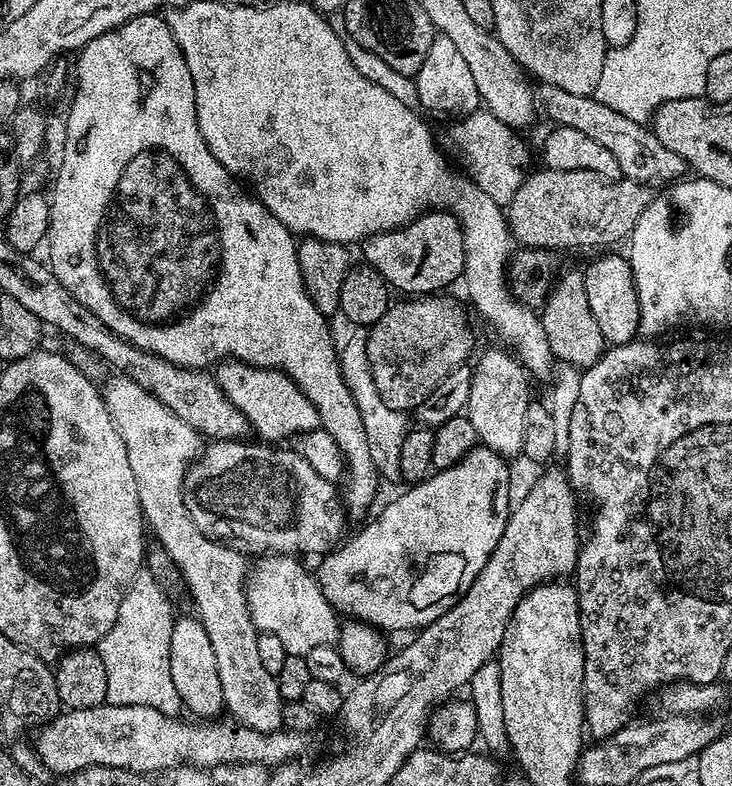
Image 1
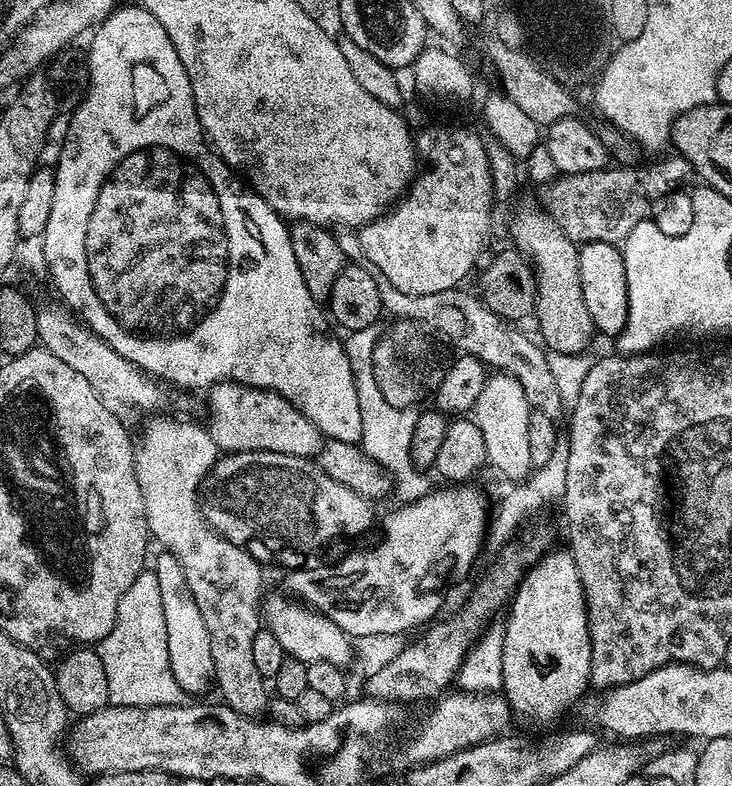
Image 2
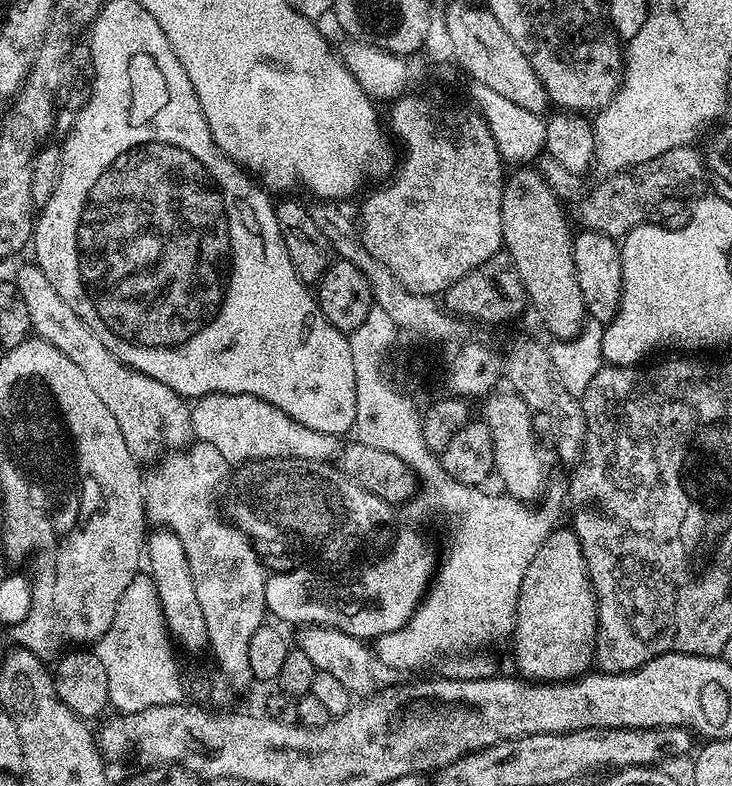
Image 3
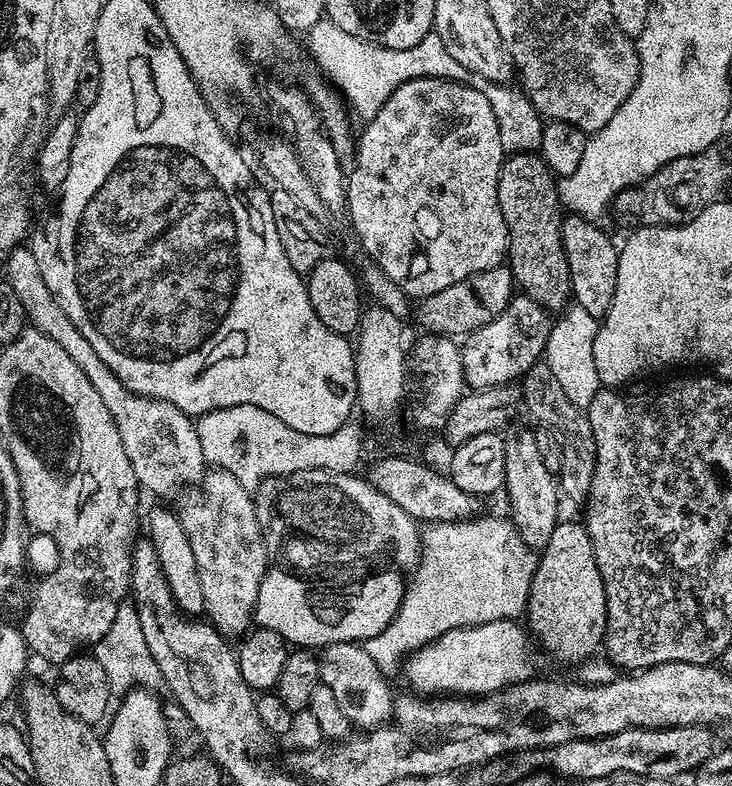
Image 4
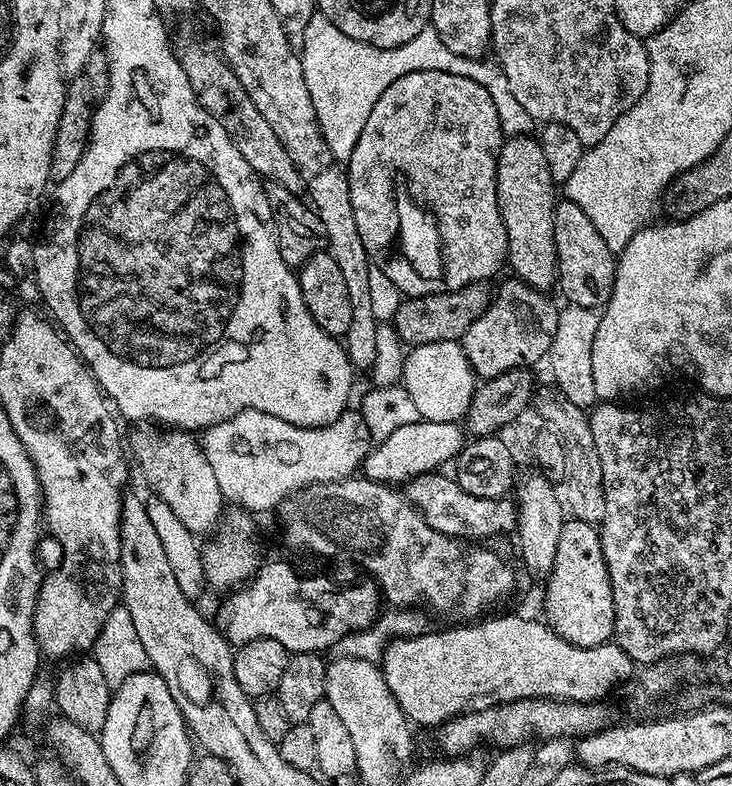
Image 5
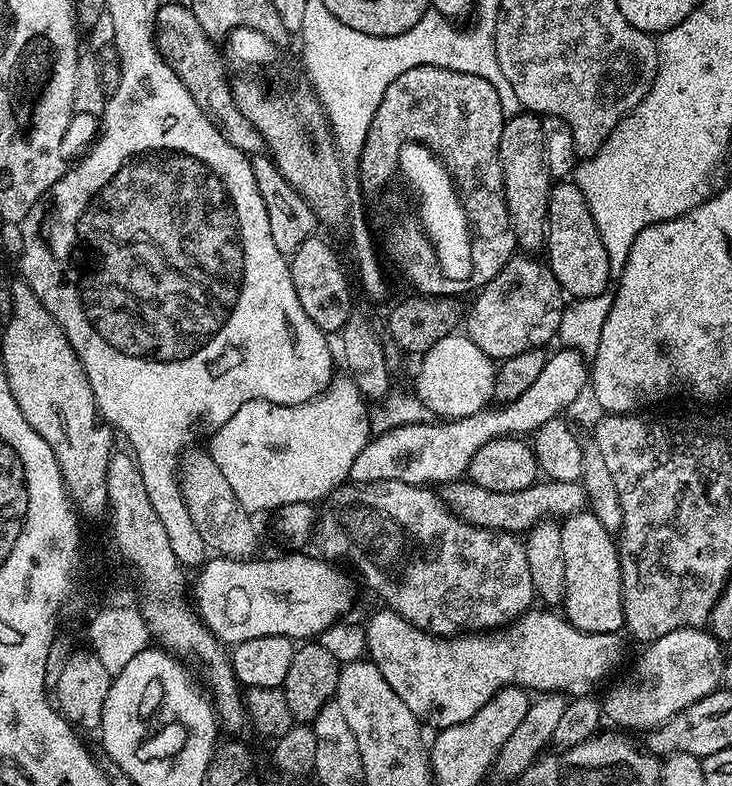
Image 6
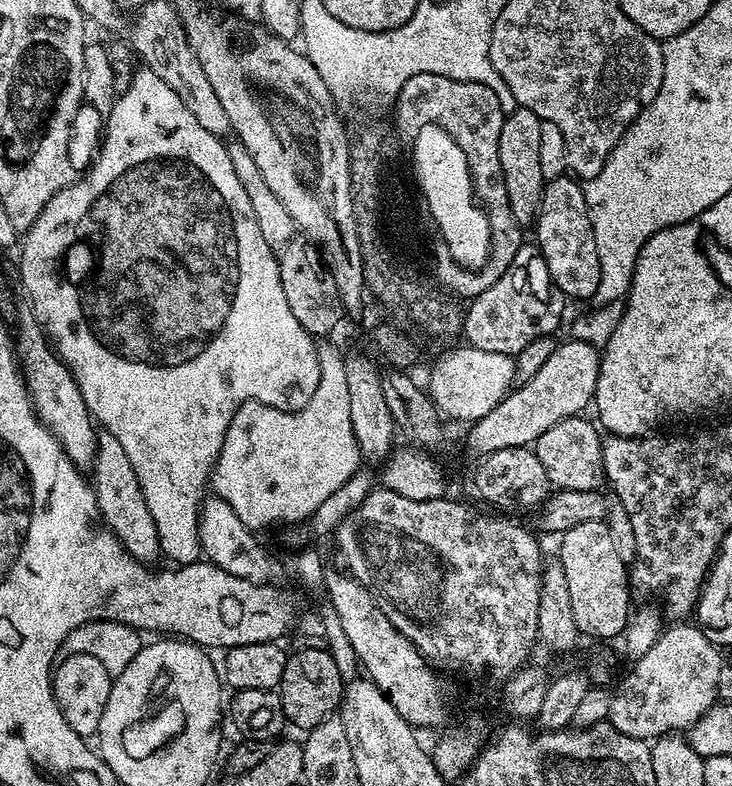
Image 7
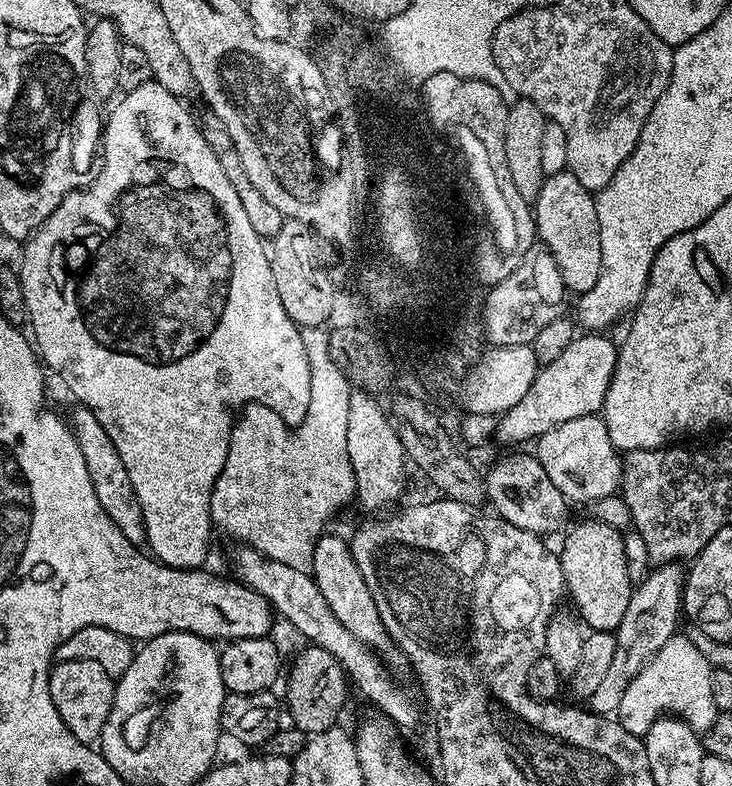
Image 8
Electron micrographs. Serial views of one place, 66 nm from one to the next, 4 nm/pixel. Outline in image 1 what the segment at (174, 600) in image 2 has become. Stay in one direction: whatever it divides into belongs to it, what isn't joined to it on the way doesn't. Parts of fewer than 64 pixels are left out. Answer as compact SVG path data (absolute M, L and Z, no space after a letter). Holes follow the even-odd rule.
M192 614L175 621L170 634L170 678L174 678L174 690L178 690L178 698L185 709L189 708L196 718L216 718L225 711L222 698L222 682L218 682L218 662L214 659L214 646L210 646L210 638L202 626L202 622Z

